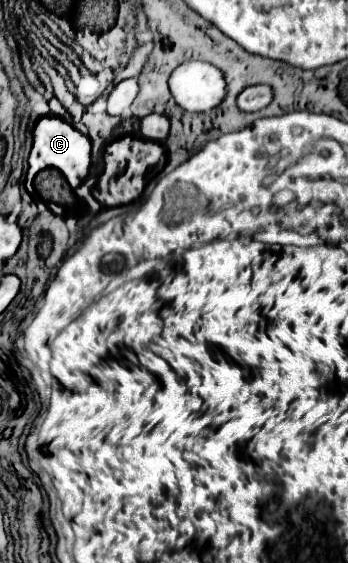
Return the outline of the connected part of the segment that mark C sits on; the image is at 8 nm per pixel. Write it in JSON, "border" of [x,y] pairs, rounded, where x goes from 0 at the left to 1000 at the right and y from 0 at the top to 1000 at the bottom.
{"border":[[[121,208],[98,229],[98,258],[80,279],[86,300],[80,300],[80,321],[92,321],[121,300],[155,297],[167,300],[190,321],[201,325],[207,336],[230,332],[230,321],[247,318],[253,304],[259,304],[259,268],[264,268],[264,254],[253,243],[241,243],[224,229],[213,229],[195,215],[172,211],[172,208]]]}

